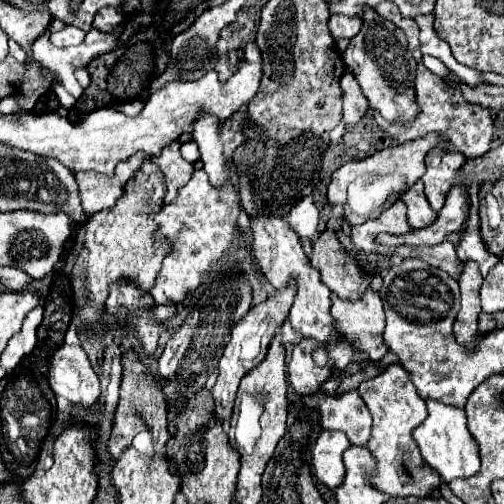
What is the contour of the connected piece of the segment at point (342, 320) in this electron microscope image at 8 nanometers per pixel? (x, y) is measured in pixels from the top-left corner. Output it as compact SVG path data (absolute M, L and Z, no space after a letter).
M368 289L362 299L346 301L332 295L332 309L336 327L346 333L346 339L366 351L372 361L380 361L390 349L382 341L384 309L378 291Z

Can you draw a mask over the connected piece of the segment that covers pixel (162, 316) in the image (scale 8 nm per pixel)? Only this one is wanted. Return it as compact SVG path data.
M156 305L154 307L154 317L162 323L162 321L166 321L168 317L172 317L172 315L176 315L176 305Z

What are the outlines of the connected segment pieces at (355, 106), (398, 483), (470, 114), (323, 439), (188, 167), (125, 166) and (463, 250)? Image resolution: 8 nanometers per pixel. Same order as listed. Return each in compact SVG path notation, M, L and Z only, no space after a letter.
M344 73L342 75L342 91L344 91L344 125L346 127L354 127L362 115L368 109L368 101L356 81L356 77L352 73Z
M392 363L378 377L360 383L358 391L374 419L372 435L366 443L366 449L376 459L376 471L372 473L368 483L392 497L408 497L408 495L428 497L434 489L440 487L442 479L430 465L424 463L418 445L412 439L414 427L418 427L428 413L426 413L426 403L416 393L408 373L400 365Z
M418 65L418 73L416 73L416 101L420 105L420 115L412 121L410 127L388 123L378 113L374 113L376 123L380 125L380 129L386 131L386 135L390 139L396 139L398 143L406 143L406 141L414 141L418 137L424 137L430 131L436 131L436 133L440 133L442 139L450 141L454 151L460 151L466 157L480 157L490 151L492 133L494 133L490 111L482 105L468 103L462 97L460 89L450 87L442 77L430 73L424 65Z
M322 431L312 449L312 469L318 481L336 489L344 481L342 455L350 447L342 431Z
M174 141L172 145L168 145L160 157L150 157L152 163L156 163L162 173L166 175L166 185L168 185L168 193L164 197L164 203L170 203L176 195L178 195L178 189L184 187L192 173L194 173L194 167L192 163L184 161L180 153L181 143Z
M140 157L136 161L136 165L130 165L130 161L124 161L116 167L114 175L98 173L98 177L96 177L96 173L92 173L92 171L76 175L84 211L88 215L94 215L102 209L112 207L112 201L118 201L118 197L122 197L128 179L132 179L132 175L142 165L142 161L144 161L144 157Z
M470 219L470 229L466 231L462 243L456 248L456 253L462 262L466 260L477 262L481 275L485 277L502 257L494 257L494 253L490 253L486 245L482 245L482 237L478 235L478 229L480 229L480 223L474 225Z

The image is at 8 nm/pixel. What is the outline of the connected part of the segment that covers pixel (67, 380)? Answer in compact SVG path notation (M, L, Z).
M62 345L48 359L48 383L70 403L90 407L100 397L100 381L80 345Z

